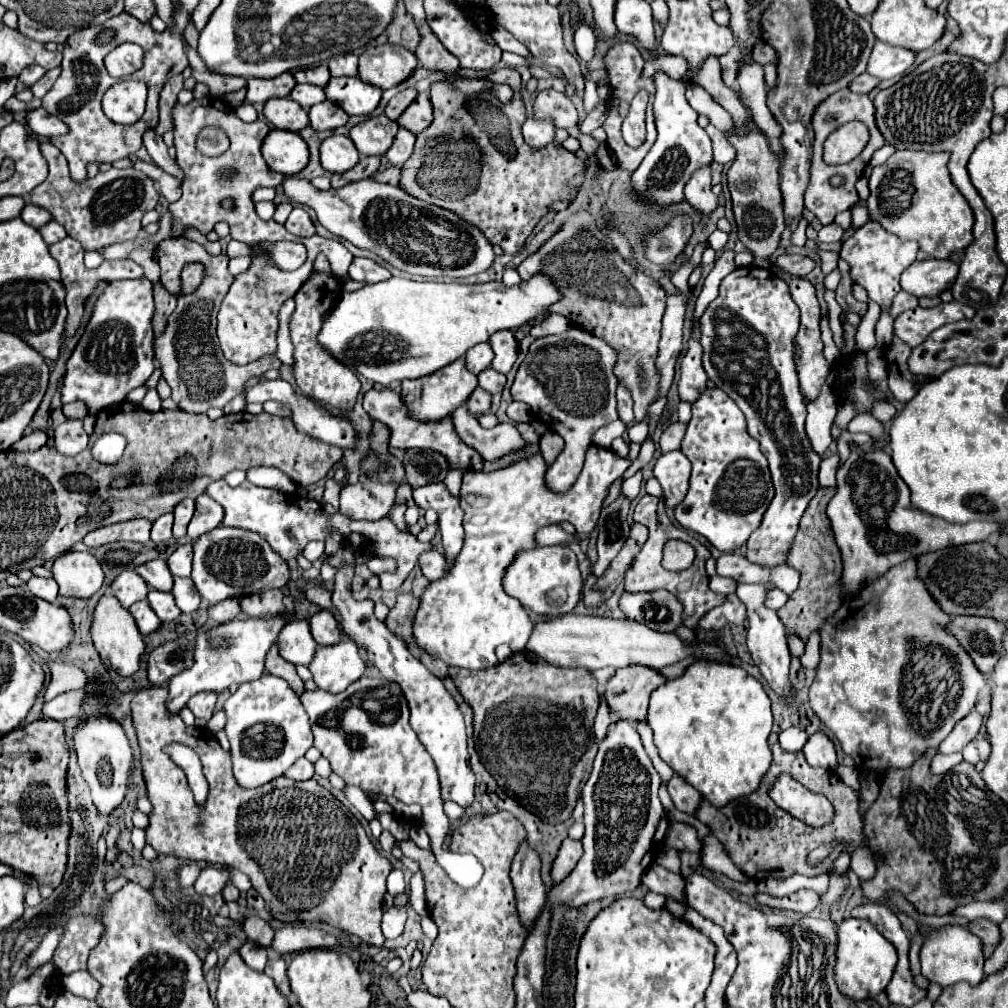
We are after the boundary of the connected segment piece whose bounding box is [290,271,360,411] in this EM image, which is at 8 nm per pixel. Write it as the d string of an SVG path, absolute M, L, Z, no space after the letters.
M312 271L310 279L300 287L300 291L296 293L296 309L292 313L290 319L290 335L292 335L292 343L294 343L294 367L292 367L292 375L296 385L302 389L304 395L318 399L320 403L326 403L334 409L342 409L342 411L352 411L358 391L360 391L360 381L358 377L340 361L336 361L328 351L324 351L318 343L316 343L316 333L320 331L326 313L338 303L338 295L340 295L340 281L338 277L332 277L328 273L316 273Z

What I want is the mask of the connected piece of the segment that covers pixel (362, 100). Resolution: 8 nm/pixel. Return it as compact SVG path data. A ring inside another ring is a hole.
M332 77L324 87L326 97L338 103L348 115L370 115L382 97L382 89L358 77Z

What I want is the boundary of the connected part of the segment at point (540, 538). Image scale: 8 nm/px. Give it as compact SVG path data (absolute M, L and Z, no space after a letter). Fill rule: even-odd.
M552 524L540 528L536 533L536 544L538 546L552 546L564 542L580 543L580 537L566 533L559 524Z

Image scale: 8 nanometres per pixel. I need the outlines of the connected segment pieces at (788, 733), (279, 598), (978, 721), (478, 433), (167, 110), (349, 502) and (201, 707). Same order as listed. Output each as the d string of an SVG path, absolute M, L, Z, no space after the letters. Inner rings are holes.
M786 729L780 733L780 745L792 753L800 751L806 741L808 741L808 735L806 731L800 731L800 729Z
M264 591L264 593L256 593L256 595L248 595L240 599L242 605L242 613L250 615L250 617L264 617L264 615L282 615L284 611L288 611L288 607L284 605L284 593L278 591Z
M972 711L962 721L958 721L952 733L940 743L940 751L946 755L962 751L978 735L980 727L982 727L982 715L978 711Z
M464 405L458 407L458 411L454 411L454 415L450 417L460 439L468 447L476 449L482 455L482 459L494 461L510 451L518 451L520 447L524 447L524 439L512 423L498 423L492 429L484 429Z
M176 75L164 85L164 89L160 93L160 121L155 127L155 132L160 136L174 129L174 125L172 125L172 109L178 103L178 93L182 89L182 83L184 83L184 77Z
M358 481L340 491L340 513L350 519L376 521L388 515L396 499L396 483Z
M198 693L188 701L188 707L198 719L210 719L210 715L214 713L216 699L218 699L218 693Z

